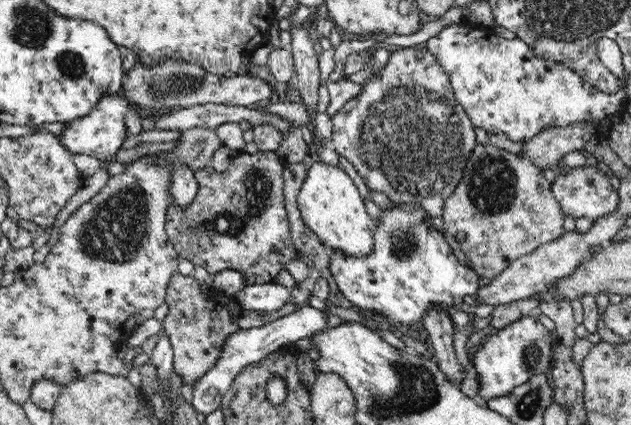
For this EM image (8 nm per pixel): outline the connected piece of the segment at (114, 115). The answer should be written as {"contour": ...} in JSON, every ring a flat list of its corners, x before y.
{"contour":[[121,92,116,95,102,96,88,115,66,123,66,128,61,132,60,143,70,153,91,155,102,162,112,159,122,148,122,142,128,137,124,117,126,117,130,107,128,98]]}

